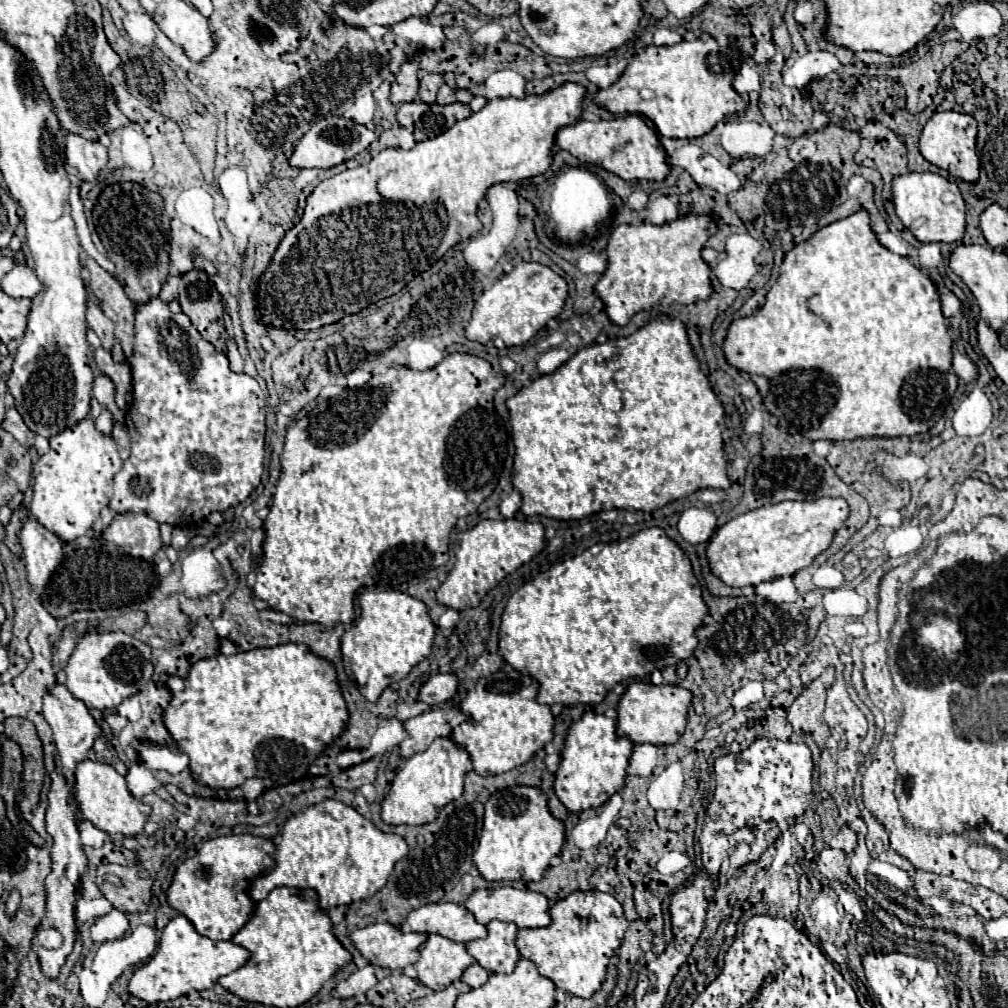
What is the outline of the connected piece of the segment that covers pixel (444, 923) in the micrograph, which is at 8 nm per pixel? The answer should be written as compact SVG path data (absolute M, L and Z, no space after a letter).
M428 903L414 909L402 931L412 933L440 933L448 939L468 943L478 937L486 937L486 927L476 921L476 917L460 903Z

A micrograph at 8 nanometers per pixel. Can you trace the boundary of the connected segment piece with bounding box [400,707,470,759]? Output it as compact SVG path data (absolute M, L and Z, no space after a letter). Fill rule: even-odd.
M452 707L452 709L432 709L404 721L408 739L400 743L400 755L408 759L418 751L428 749L434 739L450 737L452 731L468 719L470 717L466 713L462 713L458 707Z

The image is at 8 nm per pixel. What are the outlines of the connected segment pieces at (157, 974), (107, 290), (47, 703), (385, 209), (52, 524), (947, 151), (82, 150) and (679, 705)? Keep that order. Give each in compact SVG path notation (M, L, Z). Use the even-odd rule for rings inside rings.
M174 917L162 931L156 953L148 963L138 967L128 983L130 995L144 999L146 1003L160 1003L182 997L190 991L204 991L214 987L214 983L242 967L250 957L250 951L232 941L212 941L200 935L194 925L184 917Z
M84 255L82 265L90 271L90 289L100 299L100 309L114 321L114 335L120 339L126 357L134 353L134 305L126 297L122 285L102 269L92 257Z
M58 683L46 697L44 697L44 709L42 709L46 721L50 723L52 727L52 733L54 733L54 741L56 741L56 749L58 749L58 755L60 755L60 773L64 775L66 779L66 785L70 787L70 791L74 791L74 771L76 771L76 765L84 759L88 759L88 751L92 749L94 741L98 737L104 735L102 727L96 723L96 719L90 715L88 707L74 699L74 695L66 689L66 685Z
M562 83L542 95L492 99L478 113L458 121L434 139L416 143L410 151L384 149L372 157L370 163L346 169L320 181L308 197L304 217L284 235L270 267L260 279L256 303L262 313L262 321L284 329L318 329L398 293L410 279L414 279L416 273L430 267L430 251L434 253L434 261L438 261L452 245L482 229L476 211L490 185L536 177L552 165L556 133L580 119L584 97L586 89L582 85ZM360 205L362 233L352 219L352 211Z
M84 419L74 427L64 429L50 439L50 451L34 463L34 495L30 503L32 517L64 543L76 541L92 529L100 511L108 505L112 497L112 477L120 469L122 459L116 451L114 439L98 433L92 419Z
M958 111L934 113L924 125L924 131L920 137L920 153L924 159L948 171L952 177L974 183L980 173L980 161L976 155L976 133L978 133L976 119L966 113L958 113Z
M78 135L66 137L66 163L78 171L82 181L94 181L108 163L108 153L102 143L80 139Z
M634 681L626 687L618 703L618 727L616 733L632 739L634 743L670 745L676 743L686 729L686 715L692 701L692 693L680 685L652 685Z

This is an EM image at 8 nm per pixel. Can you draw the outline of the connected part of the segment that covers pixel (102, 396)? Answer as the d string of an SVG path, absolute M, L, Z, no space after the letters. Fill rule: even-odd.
M100 373L100 375L94 379L94 397L98 399L98 403L100 403L102 407L106 407L106 409L112 413L112 419L114 419L116 423L124 423L124 411L118 409L118 405L116 405L116 401L114 401L114 393L116 393L114 381L112 381L108 375Z

